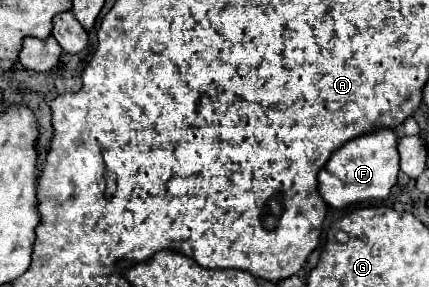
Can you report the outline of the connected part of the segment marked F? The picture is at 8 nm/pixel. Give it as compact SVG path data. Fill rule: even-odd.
M392 128L376 130L338 148L318 174L320 194L332 208L342 208L360 200L386 198L398 176L398 136Z

